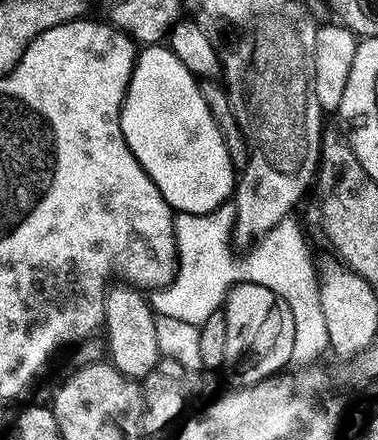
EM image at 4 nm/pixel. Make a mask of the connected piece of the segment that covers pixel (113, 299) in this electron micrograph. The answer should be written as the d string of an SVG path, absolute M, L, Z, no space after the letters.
M115 286L107 289L104 297L104 319L102 333L108 339L108 356L113 368L117 368L124 376L140 382L150 374L162 359L155 338L155 317L151 303L143 291L131 286Z

